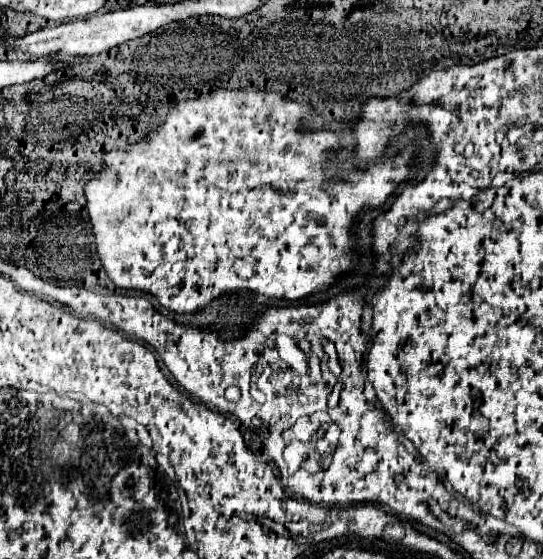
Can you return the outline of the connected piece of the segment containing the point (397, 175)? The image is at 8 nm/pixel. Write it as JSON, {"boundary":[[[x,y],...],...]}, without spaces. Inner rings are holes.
{"boundary":[[[216,89],[216,91],[212,91],[212,93],[210,93],[210,95],[206,95],[206,97],[188,99],[188,101],[178,103],[178,105],[176,105],[176,107],[168,113],[166,123],[164,123],[160,129],[150,131],[150,133],[148,133],[148,137],[146,137],[142,143],[136,143],[132,149],[126,149],[126,151],[112,151],[112,153],[108,153],[108,155],[106,155],[106,159],[104,159],[104,169],[102,169],[102,173],[100,173],[98,177],[94,177],[94,179],[86,185],[86,199],[88,199],[88,205],[86,205],[86,207],[88,207],[88,211],[90,211],[90,221],[92,221],[92,227],[94,227],[94,235],[96,235],[96,249],[98,249],[100,261],[102,261],[102,265],[104,265],[104,269],[106,269],[108,277],[114,281],[114,285],[116,285],[116,287],[122,287],[122,289],[140,289],[140,291],[148,291],[148,293],[152,293],[152,295],[160,301],[160,305],[162,305],[162,307],[166,307],[166,309],[170,309],[170,311],[176,311],[176,313],[194,313],[194,311],[198,311],[200,307],[204,307],[210,299],[214,299],[214,297],[218,297],[218,295],[224,295],[224,293],[236,293],[236,291],[242,291],[242,289],[248,289],[248,291],[252,291],[254,295],[280,297],[280,299],[284,297],[284,299],[292,299],[292,301],[296,301],[296,299],[308,297],[308,295],[312,295],[312,293],[316,293],[316,291],[322,291],[324,287],[332,285],[332,283],[334,283],[334,277],[336,277],[338,273],[350,271],[350,269],[352,269],[352,259],[354,259],[352,249],[354,249],[354,245],[356,245],[356,243],[354,243],[354,239],[350,237],[350,227],[352,227],[354,217],[356,217],[356,215],[358,215],[358,211],[362,211],[364,207],[380,207],[380,205],[386,201],[386,197],[388,197],[390,193],[394,193],[394,191],[396,191],[398,183],[402,183],[402,181],[406,181],[406,179],[410,179],[410,177],[412,177],[412,167],[410,167],[410,163],[412,163],[412,159],[414,159],[414,155],[416,155],[416,149],[414,149],[414,147],[406,147],[406,149],[402,149],[402,153],[400,153],[400,155],[396,155],[396,157],[388,159],[386,163],[372,165],[368,171],[366,171],[366,169],[356,168],[349,159],[339,165],[334,161],[330,161],[330,155],[328,155],[328,161],[326,161],[326,153],[328,153],[328,151],[334,151],[334,149],[338,147],[338,137],[336,137],[332,131],[324,129],[324,127],[318,127],[318,129],[316,129],[316,133],[298,133],[300,119],[304,119],[304,117],[308,117],[308,115],[310,115],[310,107],[306,107],[306,105],[302,105],[302,103],[298,103],[298,101],[288,101],[288,99],[284,99],[280,93],[266,93],[266,91],[256,91],[256,89],[238,89],[238,91]],[[341,170],[346,171],[344,176],[339,173]]]}

